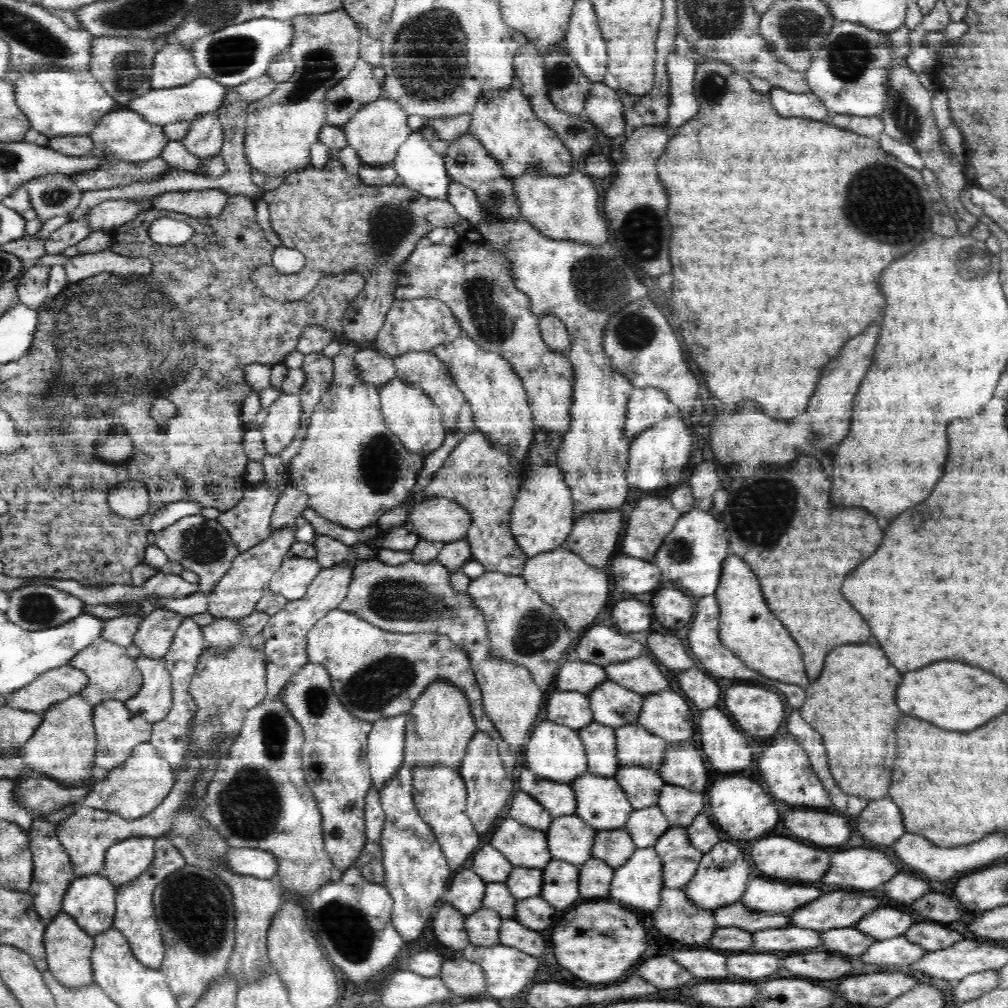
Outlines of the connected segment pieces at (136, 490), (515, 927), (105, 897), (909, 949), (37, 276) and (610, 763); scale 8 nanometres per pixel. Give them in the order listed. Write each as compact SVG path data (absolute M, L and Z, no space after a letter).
M126 481L116 485L107 496L109 508L124 518L138 518L148 512L148 487L144 481Z
M515 918L503 919L501 922L498 944L512 946L532 956L540 956L548 948L546 940L539 931L524 926Z
M102 874L75 877L64 894L63 913L94 937L113 928L117 887Z
M903 935L886 940L875 941L864 954L859 955L862 964L886 966L886 968L906 968L927 950L916 943L910 943Z
M36 264L26 271L17 287L20 303L34 310L45 304L49 292L50 268L45 264Z
M595 720L577 729L586 746L588 768L587 772L602 777L614 777L621 766L616 751L616 735L614 727L600 724Z

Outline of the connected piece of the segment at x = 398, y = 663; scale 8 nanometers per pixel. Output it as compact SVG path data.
M336 608L317 620L305 638L305 650L311 663L324 666L332 680L332 689L354 718L377 720L407 713L420 694L436 682L446 682L464 692L479 731L488 734L497 745L509 774L515 772L516 757L485 713L480 686L472 671L468 651L449 636L435 632L402 634L381 630L355 614Z

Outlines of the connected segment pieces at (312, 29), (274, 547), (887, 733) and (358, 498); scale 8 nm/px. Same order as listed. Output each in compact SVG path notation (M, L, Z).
M344 8L328 11L324 14L296 15L292 19L294 40L286 50L293 58L296 70L286 82L277 83L276 88L260 100L249 103L245 112L244 154L249 166L264 177L290 177L310 166L310 148L320 141L320 131L325 124L325 92L339 83L356 64L360 52L360 31L354 19Z
M284 526L271 533L267 539L256 543L256 546L245 550L234 558L228 572L220 578L216 589L208 594L208 610L213 618L242 619L248 617L255 610L256 603L266 594L270 594L270 581L284 558L288 557L288 550L295 544L296 528Z
M844 644L834 648L824 662L820 678L806 688L806 702L800 708L802 718L822 734L828 758L832 758L832 776L848 795L866 797L868 802L888 796L892 782L892 766L896 760L896 726L903 712L896 706L896 690L902 682L902 674L886 660L878 644Z
M344 345L338 356L334 356L332 384L312 412L302 449L292 458L288 468L287 481L292 481L296 489L308 495L306 507L344 529L358 531L377 524L385 512L406 499L418 482L424 457L406 450L401 440L387 427L380 408L379 392L357 376L354 353L356 348Z

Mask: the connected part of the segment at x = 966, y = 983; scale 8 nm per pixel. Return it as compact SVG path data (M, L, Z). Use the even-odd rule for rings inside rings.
M998 969L985 970L965 976L954 983L952 989L954 1004L961 1005L974 1000L996 988L996 984L998 984Z

